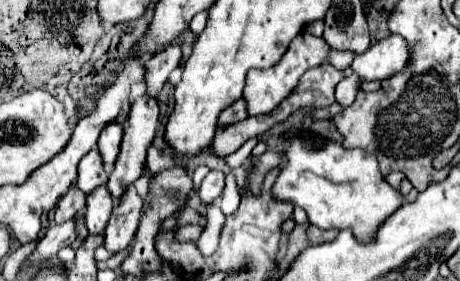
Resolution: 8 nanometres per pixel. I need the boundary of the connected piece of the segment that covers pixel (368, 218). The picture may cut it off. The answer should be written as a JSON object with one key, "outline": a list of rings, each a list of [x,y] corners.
{"outline":[[[298,129],[286,131],[284,141],[288,143],[282,151],[286,163],[272,185],[272,195],[278,201],[302,207],[312,225],[320,229],[354,229],[358,239],[368,241],[384,219],[402,205],[404,199],[400,191],[390,187],[380,175],[376,155],[360,149],[346,149],[336,141]]]}

